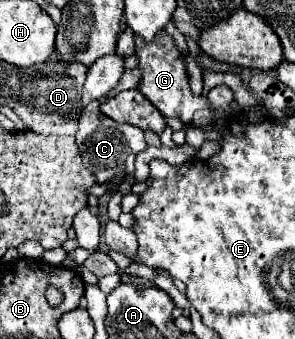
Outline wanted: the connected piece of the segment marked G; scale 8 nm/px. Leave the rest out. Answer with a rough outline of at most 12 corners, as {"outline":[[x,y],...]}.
{"outline":[[166,32],[136,38],[140,92],[166,118],[211,108],[192,96],[184,56]]}

